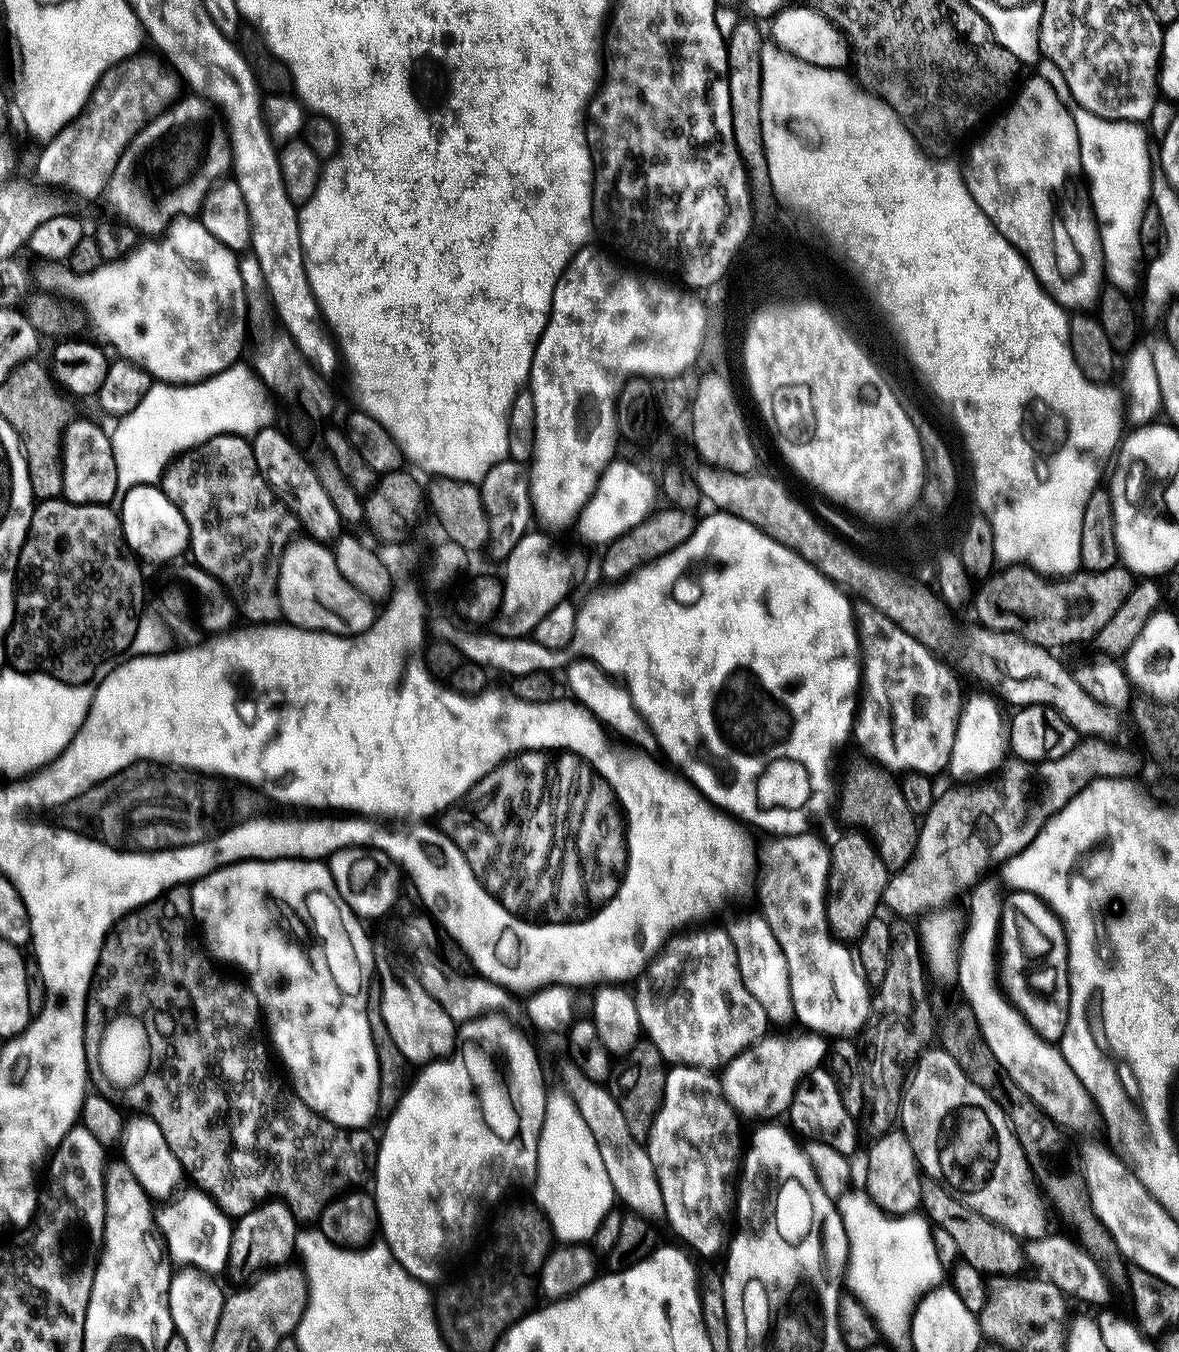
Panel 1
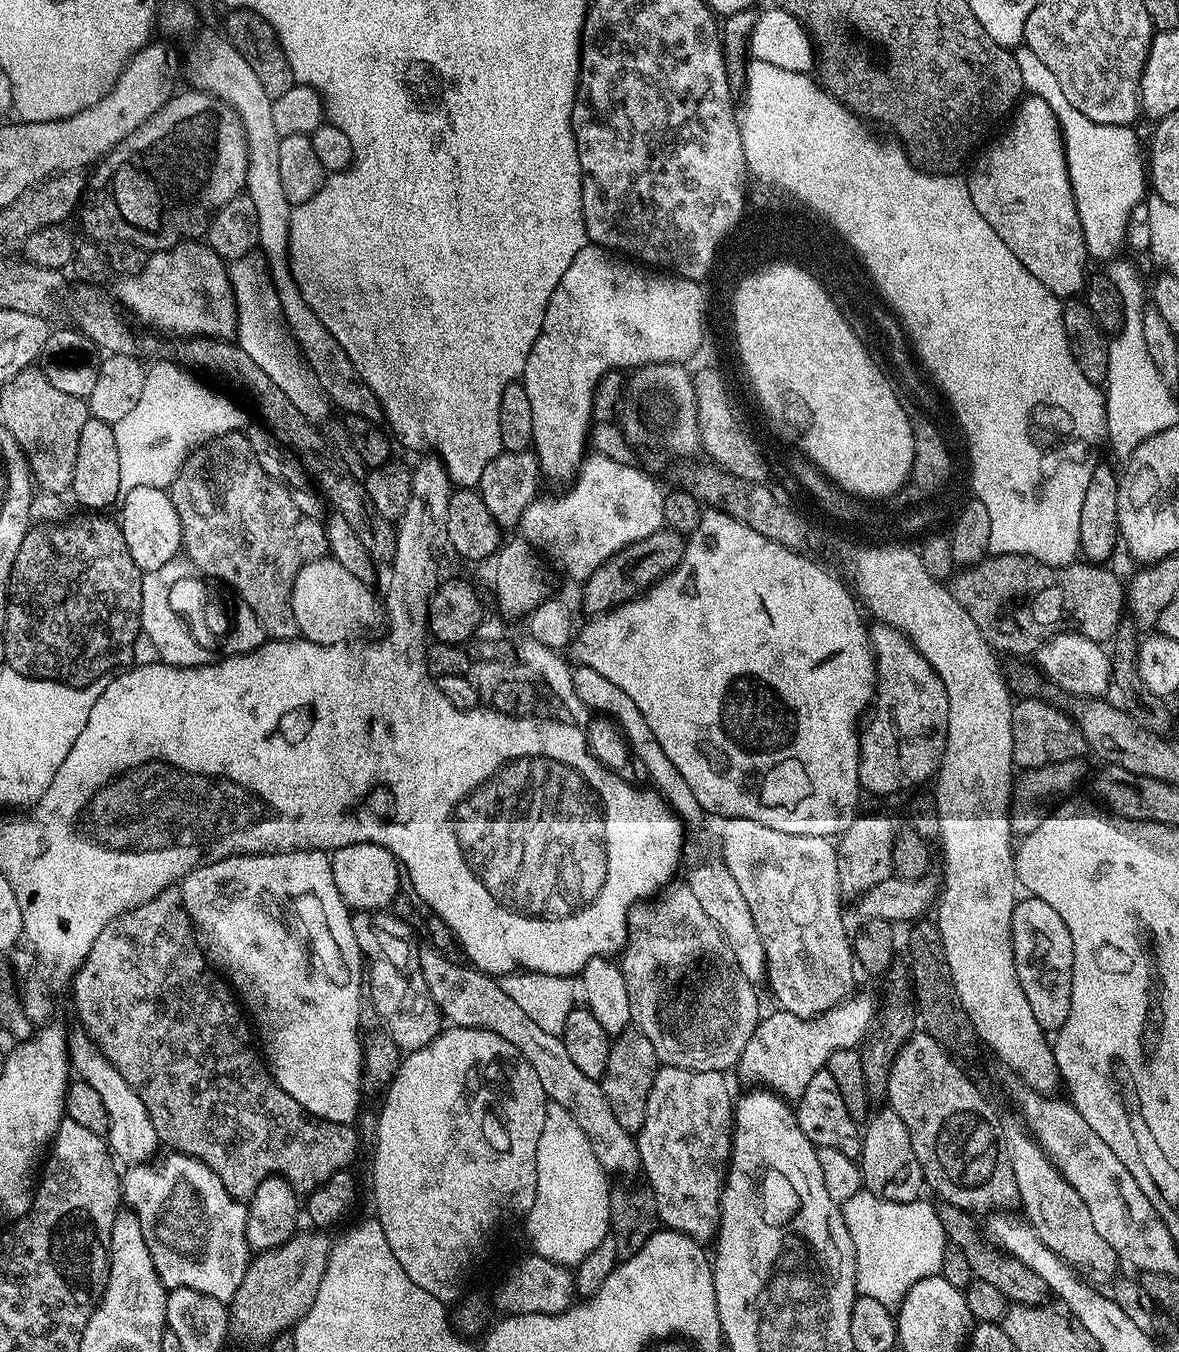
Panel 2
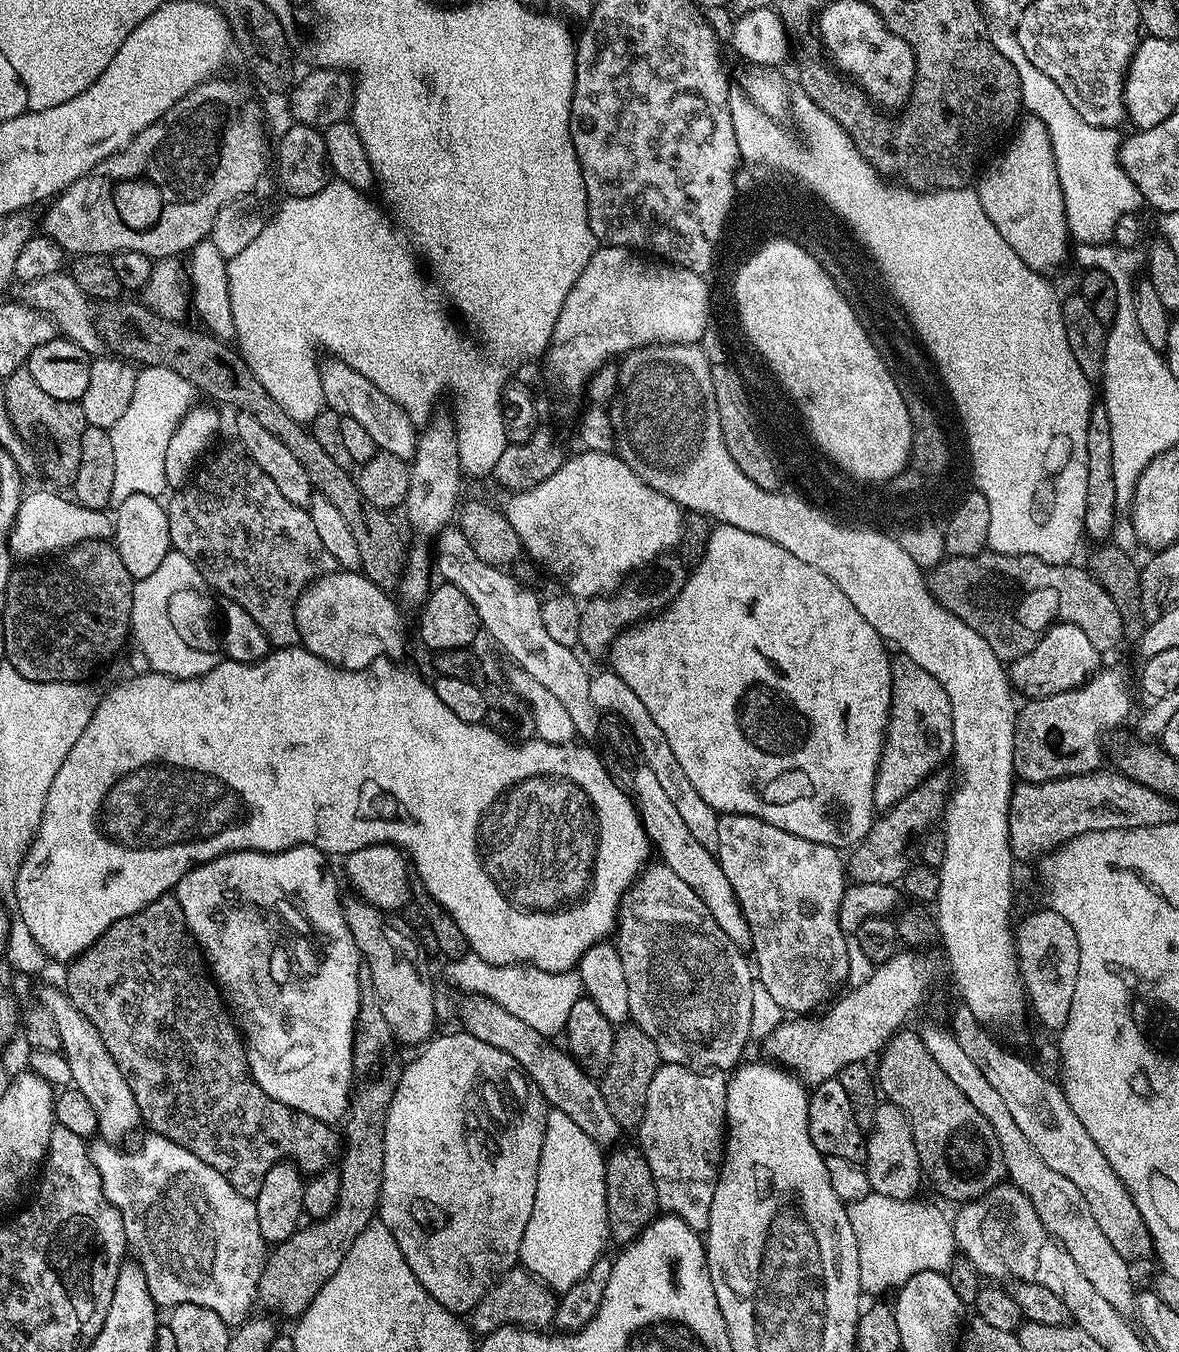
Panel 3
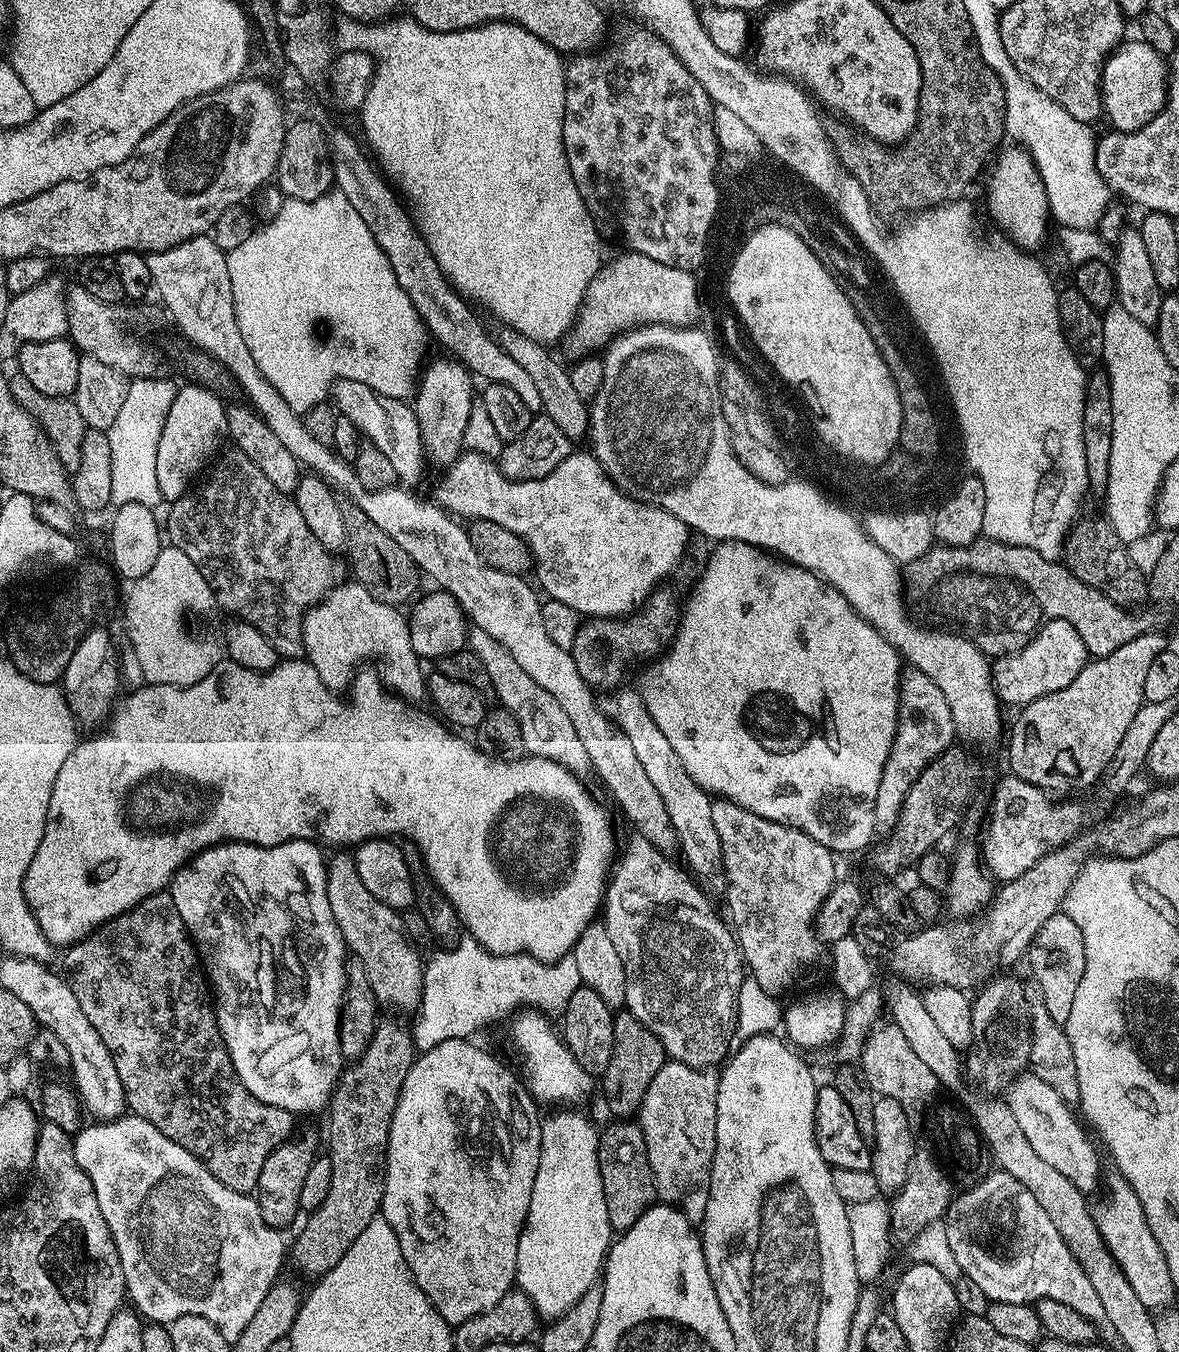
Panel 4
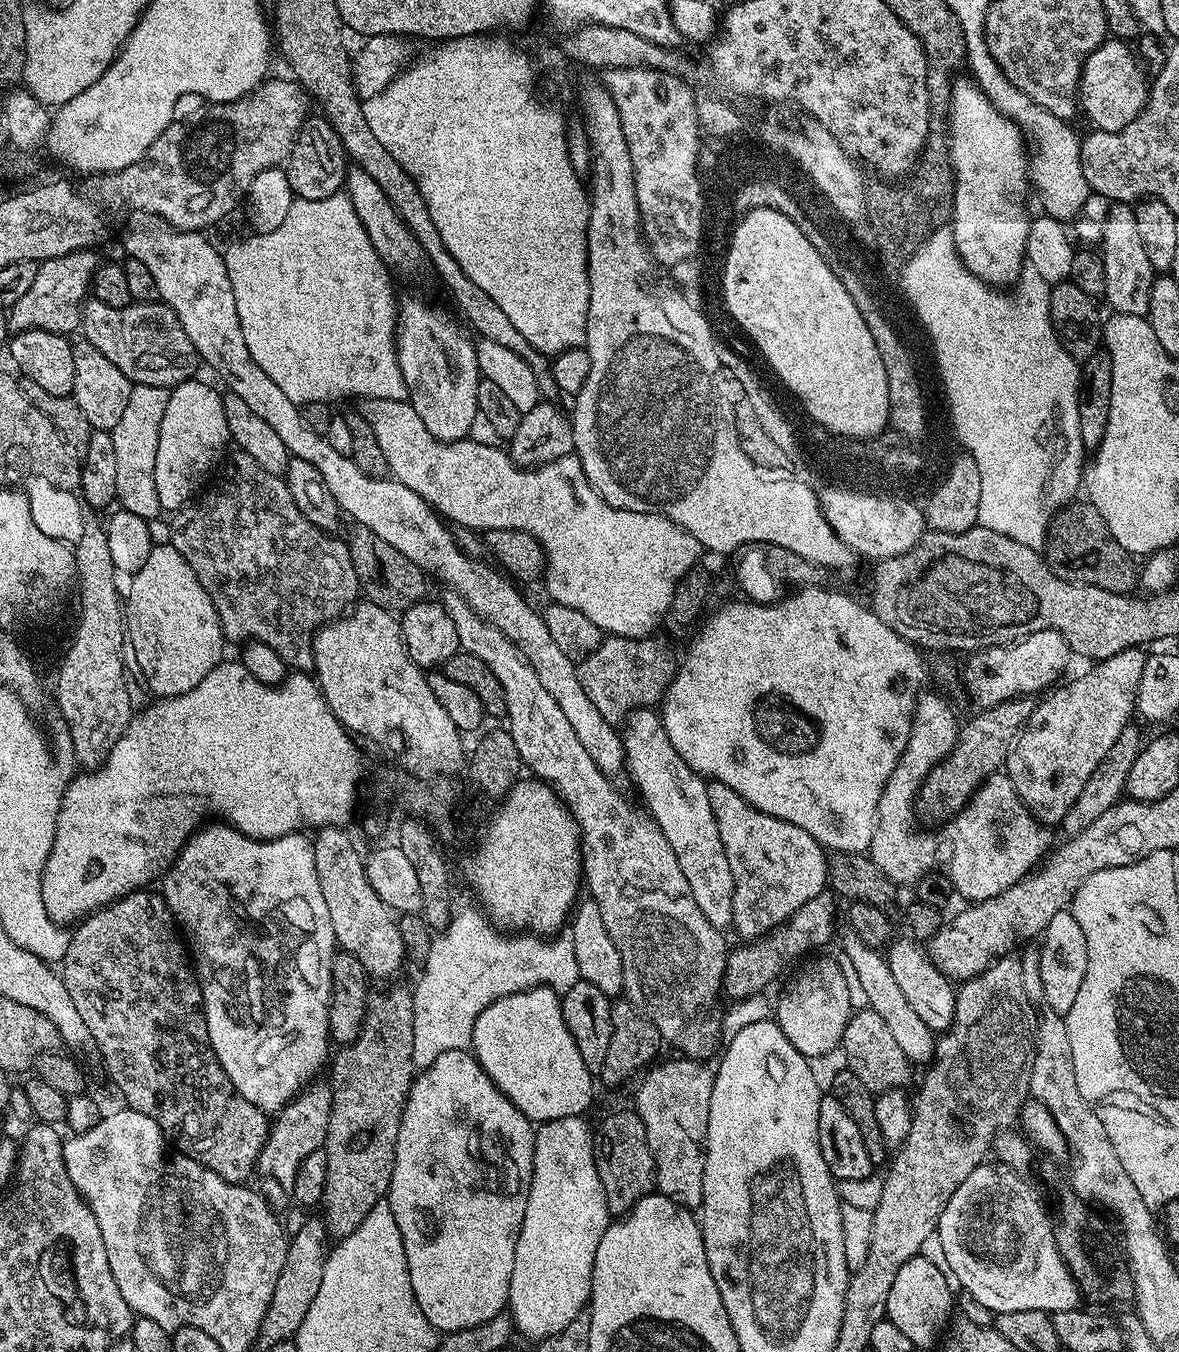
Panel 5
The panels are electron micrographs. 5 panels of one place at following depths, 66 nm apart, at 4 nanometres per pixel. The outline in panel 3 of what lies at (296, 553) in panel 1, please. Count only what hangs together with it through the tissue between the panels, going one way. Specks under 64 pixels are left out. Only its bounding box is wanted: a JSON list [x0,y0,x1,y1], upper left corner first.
[296,570,404,670]

